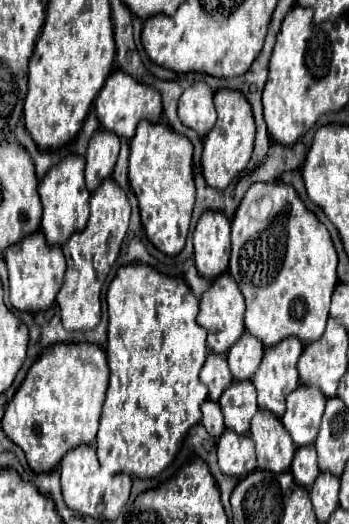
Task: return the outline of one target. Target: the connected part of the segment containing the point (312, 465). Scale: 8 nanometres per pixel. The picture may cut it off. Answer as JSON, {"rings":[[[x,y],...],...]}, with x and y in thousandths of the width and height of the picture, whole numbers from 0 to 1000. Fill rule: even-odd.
{"rings":[[[894,847],[854,855],[831,897],[837,897],[837,905],[860,927],[888,927],[917,901],[911,885],[905,885],[905,855]]]}

